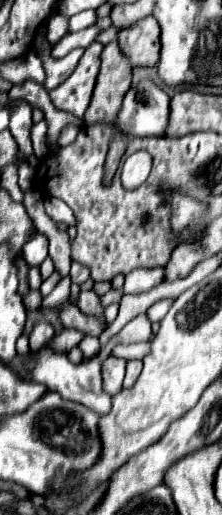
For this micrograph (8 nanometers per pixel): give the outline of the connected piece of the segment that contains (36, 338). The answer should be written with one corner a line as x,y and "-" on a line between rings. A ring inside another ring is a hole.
45,321
37,323
29,335
29,346
32,351
37,351
40,346
48,344
54,336
54,328
48,326

